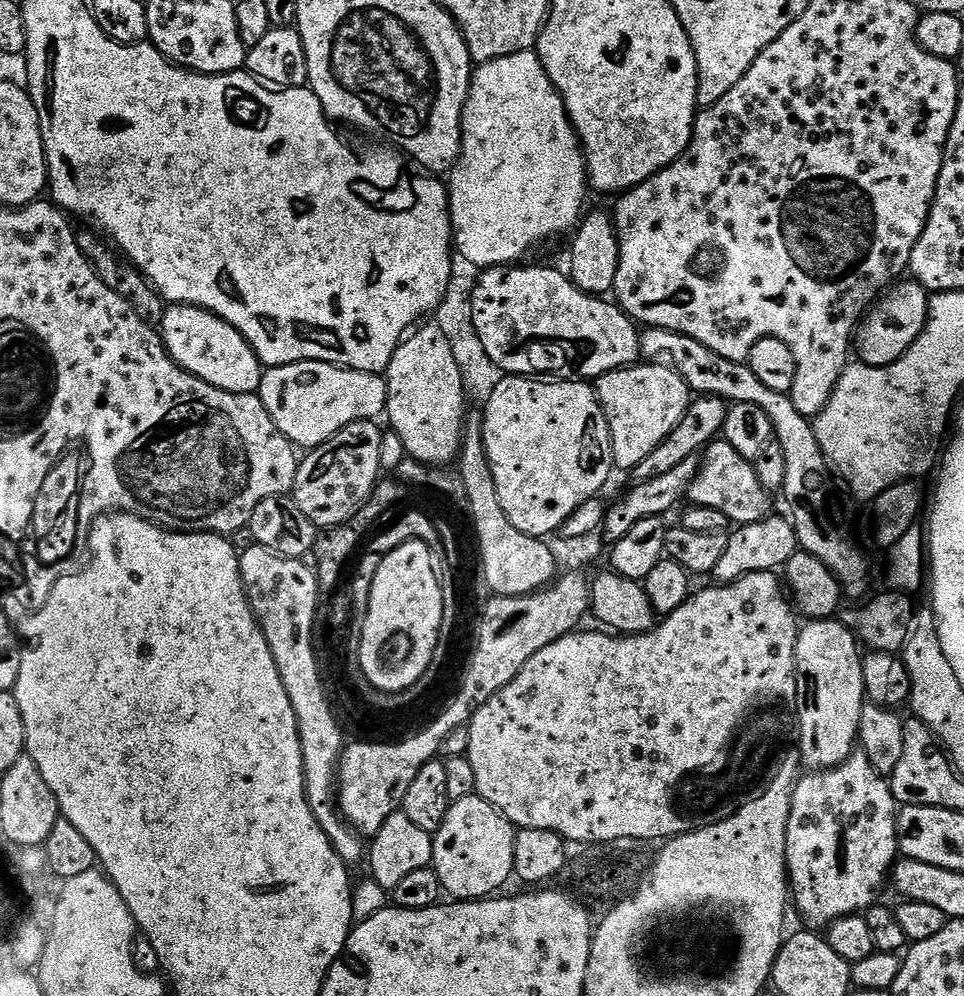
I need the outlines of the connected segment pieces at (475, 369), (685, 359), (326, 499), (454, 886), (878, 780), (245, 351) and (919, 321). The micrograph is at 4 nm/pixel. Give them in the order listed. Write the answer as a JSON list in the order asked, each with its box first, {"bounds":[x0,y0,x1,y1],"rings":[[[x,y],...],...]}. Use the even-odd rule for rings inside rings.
[{"bounds":[434,252,506,404],"rings":[[[457,252],[453,253],[450,284],[447,286],[446,296],[436,308],[434,323],[450,338],[451,350],[457,361],[458,370],[461,371],[465,395],[470,397],[471,401],[473,398],[478,404],[485,404],[494,394],[495,387],[504,380],[506,373],[491,361],[482,338],[478,337],[478,332],[474,329],[472,294],[480,274],[481,269],[474,266],[474,262],[467,261]]]},{"bounds":[640,327,870,597],"rings":[[[645,327],[640,338],[640,355],[645,361],[672,367],[684,377],[693,393],[717,396],[720,400],[732,404],[762,406],[762,410],[770,414],[775,439],[782,446],[782,454],[786,454],[786,482],[782,497],[784,496],[789,510],[792,511],[790,519],[796,531],[797,545],[818,558],[836,575],[845,597],[863,597],[865,593],[862,586],[870,586],[870,560],[854,558],[856,554],[848,550],[844,538],[848,527],[856,524],[858,520],[852,513],[853,497],[830,467],[822,446],[818,446],[813,421],[803,416],[798,406],[794,406],[791,395],[770,390],[770,386],[763,384],[758,374],[754,374],[754,370],[750,370],[745,361],[722,358],[722,354],[714,354],[714,350],[702,346],[702,342],[694,342],[694,338],[681,332]]]},{"bounds":[290,420,384,530],"rings":[[[359,420],[346,426],[334,438],[311,449],[296,465],[296,477],[290,493],[292,500],[314,522],[317,530],[345,524],[364,504],[382,476],[379,454],[384,432],[376,420]]]},{"bounds":[432,796,517,901],"rings":[[[471,796],[449,803],[448,813],[442,822],[442,826],[436,833],[432,842],[432,863],[435,868],[440,887],[445,893],[448,892],[453,901],[482,900],[499,893],[504,883],[513,879],[514,873],[514,842],[516,841],[517,829],[502,813],[490,802],[486,802],[481,796]]]},{"bounds":[786,750,899,932],"rings":[[[861,750],[853,751],[840,766],[809,771],[792,789],[787,822],[786,854],[789,887],[807,931],[820,932],[842,917],[862,914],[881,901],[891,870],[899,857],[897,846],[898,805],[889,781],[870,765]]]},{"bounds":[158,304,260,394],"rings":[[[168,304],[158,328],[168,355],[178,367],[202,378],[202,382],[210,382],[210,386],[218,386],[218,390],[230,390],[234,394],[259,393],[260,360],[246,338],[213,312],[189,304]]]},{"bounds":[854,278,930,366],"rings":[[[911,278],[901,279],[868,309],[854,337],[854,356],[859,363],[886,366],[902,358],[923,332],[928,318],[930,294]]]}]

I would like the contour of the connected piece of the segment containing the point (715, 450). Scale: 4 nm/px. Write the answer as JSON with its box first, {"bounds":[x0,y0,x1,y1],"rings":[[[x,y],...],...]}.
{"bounds":[687,438,774,526],"rings":[[[723,438],[713,440],[704,449],[700,469],[688,487],[687,499],[698,506],[714,506],[714,510],[722,510],[722,514],[726,514],[736,526],[762,522],[774,512],[773,497],[758,482],[752,461],[742,458],[742,454],[738,454],[738,450]]]}

